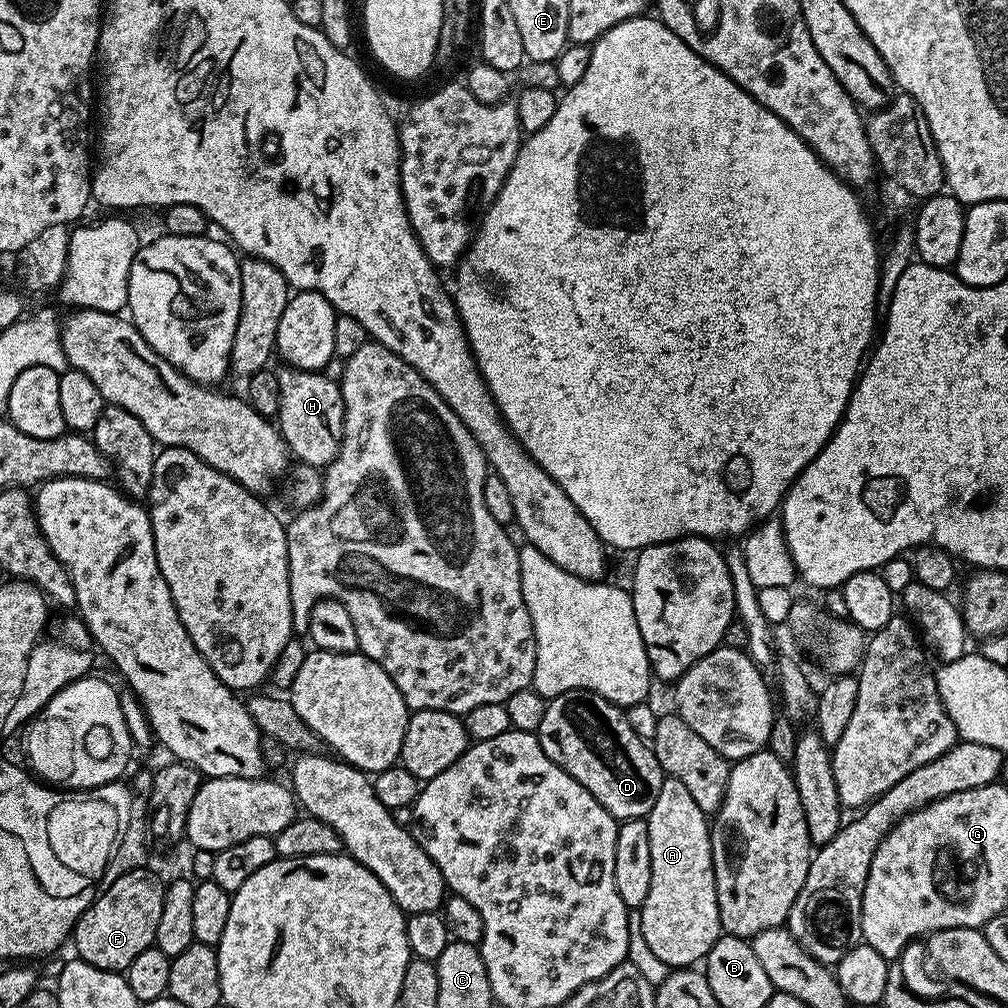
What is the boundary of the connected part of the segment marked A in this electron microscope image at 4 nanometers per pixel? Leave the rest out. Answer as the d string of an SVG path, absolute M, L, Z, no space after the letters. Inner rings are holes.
M671 778L662 782L662 790L658 790L658 802L654 802L646 819L650 834L650 894L646 894L646 902L638 909L642 914L642 935L650 950L654 950L654 954L662 958L669 969L690 968L699 965L699 960L701 963L707 957L722 935L712 865L710 820L698 802L694 802L690 790L686 790L682 782Z

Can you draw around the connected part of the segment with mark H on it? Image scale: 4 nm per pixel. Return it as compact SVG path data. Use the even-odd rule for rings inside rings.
M281 367L276 372L279 387L278 427L288 443L288 451L299 463L321 470L340 452L344 437L344 399L339 383L323 371L304 372L300 368Z

